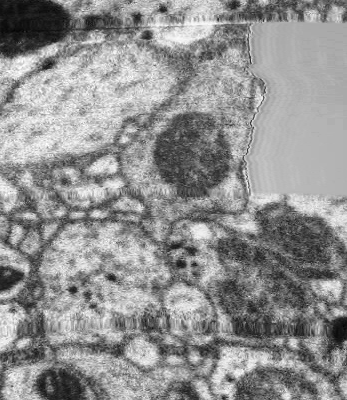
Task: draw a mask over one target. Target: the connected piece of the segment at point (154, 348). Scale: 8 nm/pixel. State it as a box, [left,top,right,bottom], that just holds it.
[117,332,163,370]

